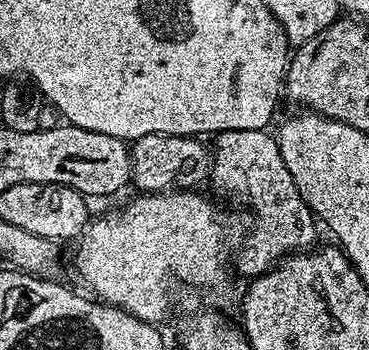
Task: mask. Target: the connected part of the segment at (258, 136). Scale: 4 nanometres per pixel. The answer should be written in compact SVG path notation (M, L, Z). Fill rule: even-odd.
M269 130L217 132L212 139L212 166L208 179L211 184L214 182L214 187L220 194L227 195L230 199L239 199L244 206L250 207L251 213L254 214L254 228L246 239L246 248L238 255L240 274L246 275L245 277L263 275L283 257L315 246L314 238L319 231L316 226L316 216L304 201L304 197L300 197L296 181L292 181L292 173L288 173L288 165L284 165L278 140Z

